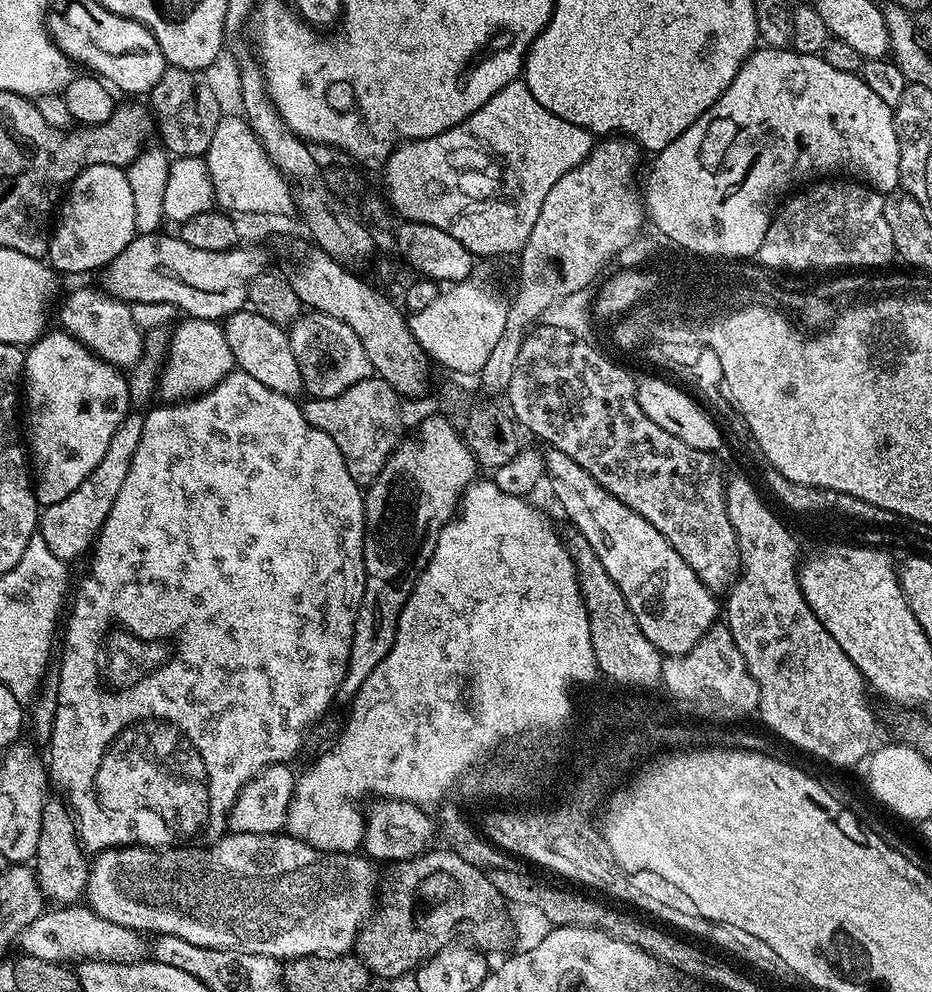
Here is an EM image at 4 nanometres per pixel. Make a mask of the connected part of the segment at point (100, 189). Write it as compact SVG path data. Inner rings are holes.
M109 164L90 166L77 174L63 193L48 238L46 260L60 274L99 273L111 260L118 258L118 254L122 254L122 250L126 250L126 246L130 246L137 235L134 194L130 191L127 171Z

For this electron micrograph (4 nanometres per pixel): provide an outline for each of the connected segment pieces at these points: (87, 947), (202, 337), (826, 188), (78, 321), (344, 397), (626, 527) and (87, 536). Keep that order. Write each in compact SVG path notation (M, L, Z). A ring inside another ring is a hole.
M65 905L41 913L30 926L23 929L18 937L18 944L21 944L21 951L28 956L42 958L43 961L55 963L72 962L68 960L89 960L89 959L115 959L118 954L118 942L122 930L109 920L102 919L100 915L93 912L91 908L82 905Z
M189 317L182 322L169 335L168 350L158 377L158 394L166 402L203 395L235 369L223 327L217 321Z
M859 182L813 183L789 195L779 205L755 259L765 268L783 274L828 272L831 268L883 269L883 264L894 260L894 242L890 238L890 226L886 226L884 196Z
M80 288L65 298L64 305L60 308L59 327L107 364L121 370L131 370L140 361L144 351L142 328L140 332L131 311L133 309L125 301L115 300L103 291Z
M369 378L350 386L350 390L334 398L308 398L305 401L302 411L306 422L334 438L334 446L342 450L342 458L346 462L346 470L350 470L350 478L354 478L354 482L361 486L372 484L401 439L401 397L396 395L385 380Z
M548 448L546 476L549 481L552 479L552 492L556 495L561 510L572 519L572 524L576 527L573 529L586 538L586 542L590 542L594 554L598 554L598 562L602 562L606 574L614 578L618 590L622 590L622 598L626 598L642 634L646 634L657 651L668 658L679 658L691 650L704 633L717 623L713 589L707 588L698 574L694 574L694 570L686 566L674 546L670 546L670 542L666 542L666 538L662 538L662 534L658 534L658 530L654 530L654 526L650 526L646 518L632 512L630 506L618 502L618 498L614 498L601 484L594 482L594 478L590 478L590 474L586 474L586 470L582 470L582 466L574 462L574 458L562 454L562 450L557 448Z
M130 414L120 423L118 430L114 430L114 438L110 438L110 446L102 462L86 478L86 482L82 482L74 494L62 498L62 502L47 505L39 513L38 534L46 546L54 550L58 559L73 562L95 545L100 527L106 522L106 514L110 514L110 506L114 506L114 498L118 498L118 490L122 490L122 482L126 482L126 473L134 462L134 450L138 450L138 442L142 438L143 425L143 415Z

